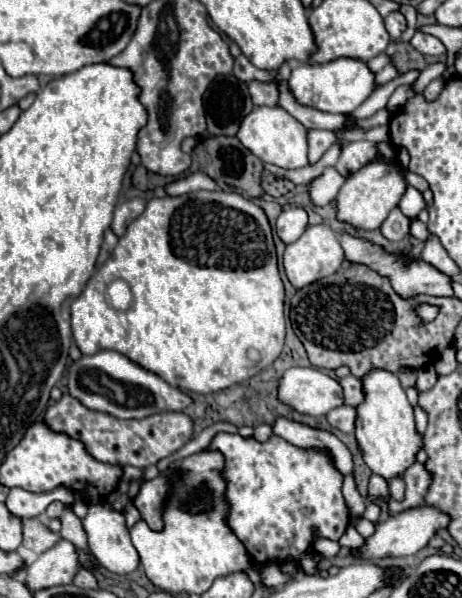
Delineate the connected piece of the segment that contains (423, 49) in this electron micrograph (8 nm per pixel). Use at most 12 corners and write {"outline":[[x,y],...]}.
{"outline":[[422,31],[414,33],[414,49],[436,57],[446,53],[446,47]]}

